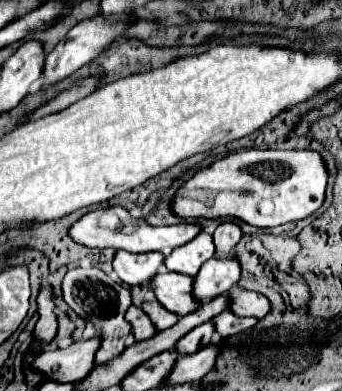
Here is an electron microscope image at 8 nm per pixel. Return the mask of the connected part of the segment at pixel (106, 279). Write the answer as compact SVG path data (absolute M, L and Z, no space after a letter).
M78 266L78 268L68 270L68 274L64 276L62 298L88 324L102 326L100 328L100 348L96 352L96 364L108 362L108 360L112 360L112 358L116 358L116 356L120 356L124 352L124 348L128 344L128 338L132 334L130 324L122 316L122 314L126 314L126 310L132 304L132 298L130 298L130 290L128 288L124 288L122 284L118 284L116 278L104 274L96 266L88 266L88 268L80 268Z

